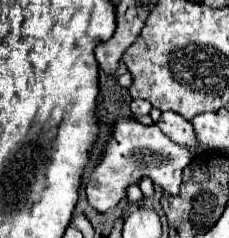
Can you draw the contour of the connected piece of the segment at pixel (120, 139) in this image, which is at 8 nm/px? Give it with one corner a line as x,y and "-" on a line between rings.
118,117
114,123
114,131
110,133
102,149
102,157
92,167
90,181
86,185
88,203
96,211
110,211
126,195
126,189
134,183
140,183
140,179
144,177
150,177
152,183
164,193
176,195
182,183
182,169
192,161
192,157
194,153
188,147
176,145
160,131
158,125
146,127
136,119

